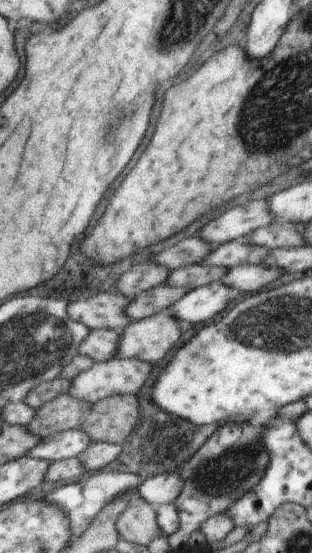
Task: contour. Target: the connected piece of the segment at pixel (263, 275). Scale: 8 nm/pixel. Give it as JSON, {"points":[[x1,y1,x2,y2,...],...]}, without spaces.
{"points":[[263,263,241,265,230,269,221,282,230,286,236,294,243,294,264,289,267,284,271,284,273,280,282,274,285,274,285,271]]}

